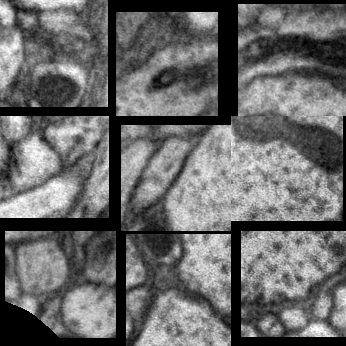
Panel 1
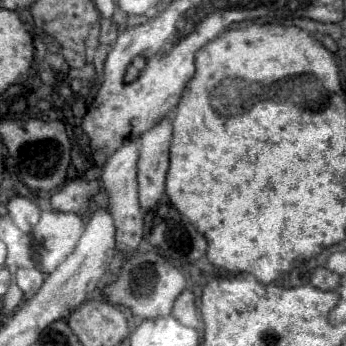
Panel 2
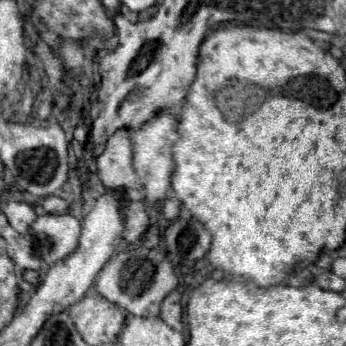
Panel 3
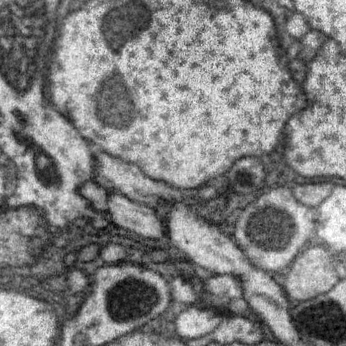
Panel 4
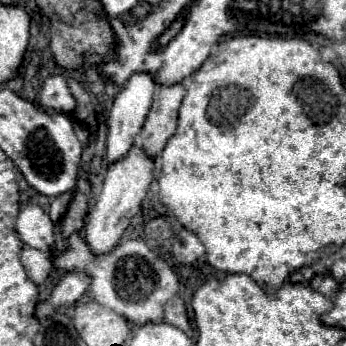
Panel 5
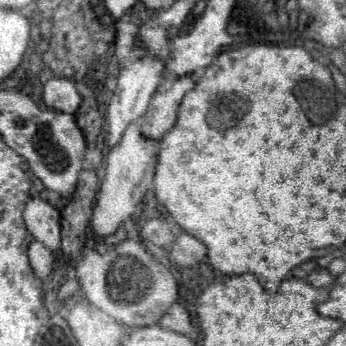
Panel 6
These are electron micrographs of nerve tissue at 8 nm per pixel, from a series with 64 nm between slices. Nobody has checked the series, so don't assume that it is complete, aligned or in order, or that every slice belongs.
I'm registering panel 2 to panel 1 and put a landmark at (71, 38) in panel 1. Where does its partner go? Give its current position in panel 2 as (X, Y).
(32, 103)

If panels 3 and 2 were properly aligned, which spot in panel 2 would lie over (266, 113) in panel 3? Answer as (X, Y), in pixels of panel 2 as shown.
(257, 115)

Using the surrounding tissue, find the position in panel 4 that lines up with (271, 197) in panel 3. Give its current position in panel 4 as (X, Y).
(213, 84)

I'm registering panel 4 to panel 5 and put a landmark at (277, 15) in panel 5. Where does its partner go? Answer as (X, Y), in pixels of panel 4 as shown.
(38, 41)

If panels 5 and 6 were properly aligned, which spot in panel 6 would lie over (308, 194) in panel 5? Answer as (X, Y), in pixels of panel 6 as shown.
(303, 197)

